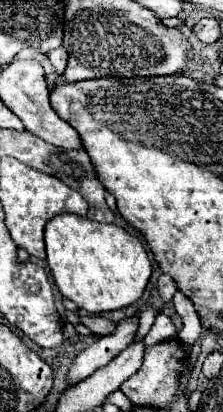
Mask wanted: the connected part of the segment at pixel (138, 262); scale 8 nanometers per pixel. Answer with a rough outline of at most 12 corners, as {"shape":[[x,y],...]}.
{"shape":[[76,214],[46,224],[50,272],[90,314],[134,304],[140,238]]}

